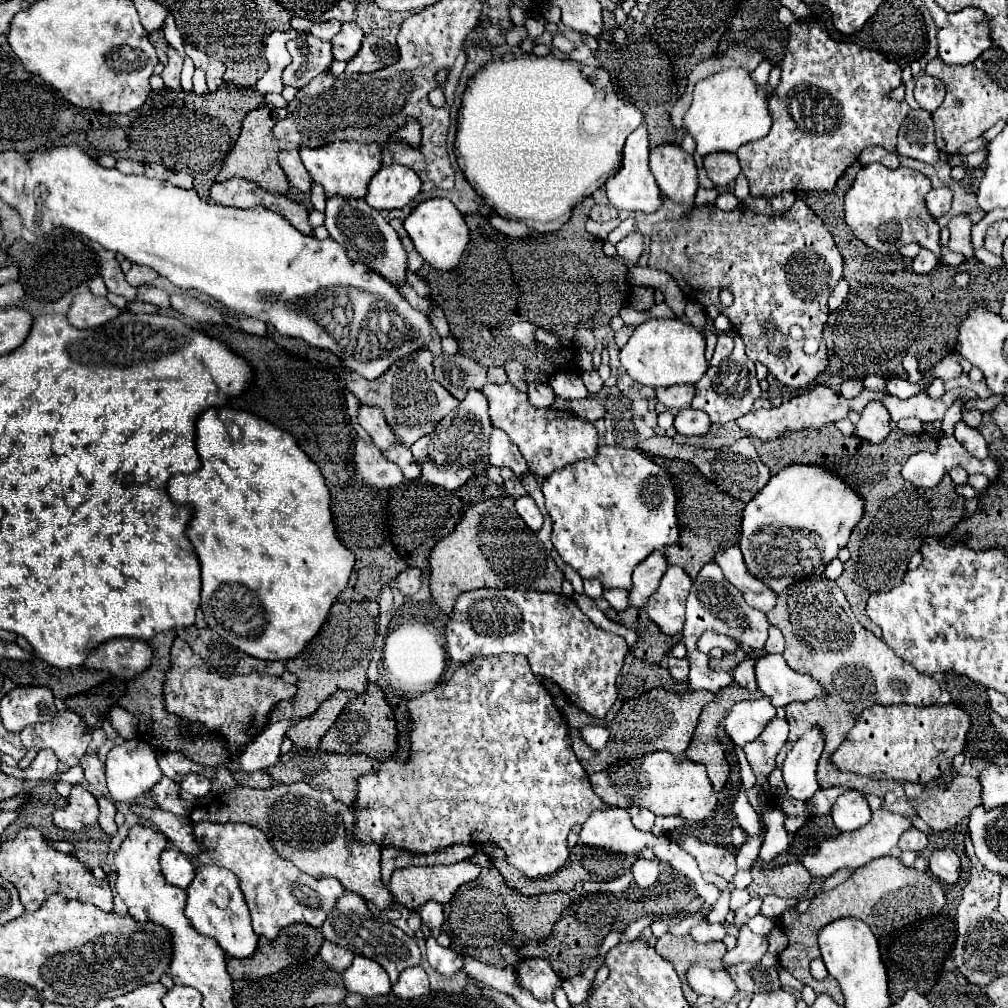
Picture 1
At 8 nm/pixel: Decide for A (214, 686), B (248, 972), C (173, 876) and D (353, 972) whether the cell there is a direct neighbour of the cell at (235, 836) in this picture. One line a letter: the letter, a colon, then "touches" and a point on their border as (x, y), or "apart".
A: apart
B: touches (282, 929)
C: touches (191, 862)
D: apart

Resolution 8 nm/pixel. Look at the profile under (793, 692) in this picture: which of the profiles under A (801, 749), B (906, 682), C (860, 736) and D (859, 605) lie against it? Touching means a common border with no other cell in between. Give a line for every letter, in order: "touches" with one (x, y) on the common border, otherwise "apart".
A: apart
B: touches (808, 676)
C: apart
D: apart

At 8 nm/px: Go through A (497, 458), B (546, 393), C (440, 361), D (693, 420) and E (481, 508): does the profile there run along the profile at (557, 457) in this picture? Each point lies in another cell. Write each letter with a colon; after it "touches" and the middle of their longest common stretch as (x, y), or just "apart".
A: touches (513, 443)
B: touches (533, 405)
C: touches (493, 383)
D: apart
E: apart

